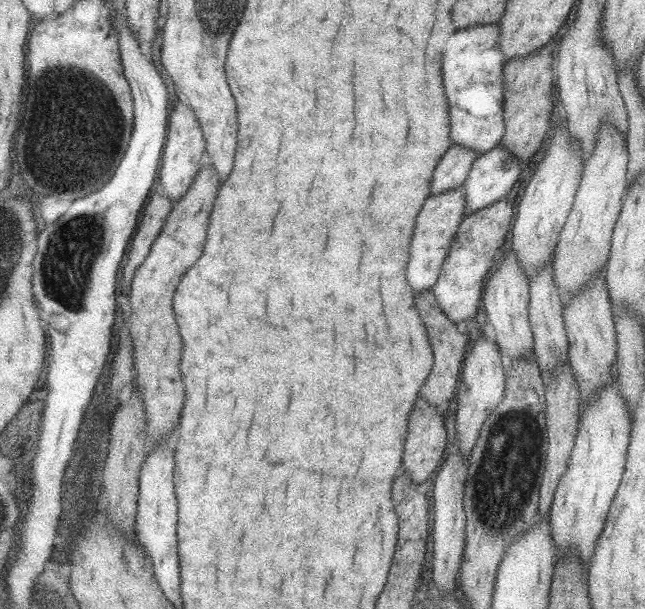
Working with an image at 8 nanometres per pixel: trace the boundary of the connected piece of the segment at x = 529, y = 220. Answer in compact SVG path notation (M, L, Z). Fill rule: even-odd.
M559 123L551 132L545 156L535 165L535 171L529 176L525 192L519 200L516 221L513 222L511 230L510 250L519 259L521 271L525 272L527 280L535 277L539 268L554 256L559 233L571 211L574 195L580 183L584 165L581 161L581 151L579 145L571 140L571 134L564 125Z

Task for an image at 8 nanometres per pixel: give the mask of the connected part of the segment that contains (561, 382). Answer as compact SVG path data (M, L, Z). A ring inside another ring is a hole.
M564 360L564 364L558 364L551 375L545 378L545 410L544 417L546 424L546 445L545 464L541 482L538 488L538 518L548 520L548 512L553 500L554 490L561 475L565 472L577 432L577 426L580 419L580 406L578 403L577 385L572 375L572 370L568 365L568 361Z

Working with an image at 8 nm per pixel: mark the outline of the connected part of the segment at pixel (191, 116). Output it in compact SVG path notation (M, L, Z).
M177 100L170 117L168 142L159 177L159 187L169 196L169 200L173 204L181 202L185 198L185 194L188 194L189 190L192 189L193 181L196 180L197 174L200 173L207 160L207 145L204 131L201 129L201 123L198 121L193 107Z

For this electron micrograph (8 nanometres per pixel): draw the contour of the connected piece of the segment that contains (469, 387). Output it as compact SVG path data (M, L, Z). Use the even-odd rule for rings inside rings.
M481 332L481 336L473 343L473 348L469 350L468 357L464 365L459 389L456 392L457 412L456 412L456 443L460 447L460 454L467 457L476 441L479 440L480 430L488 415L501 401L503 396L503 370L501 370L501 356L499 347L494 341L489 341Z

